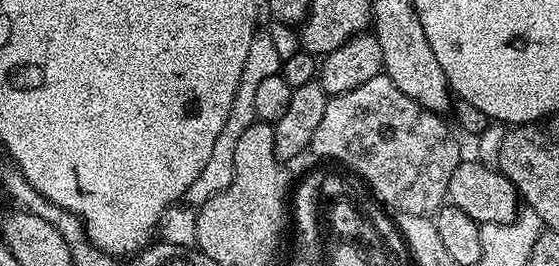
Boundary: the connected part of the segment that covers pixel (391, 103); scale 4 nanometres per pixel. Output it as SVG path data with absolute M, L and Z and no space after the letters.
M383 73L372 77L372 81L364 81L364 85L356 85L356 89L348 93L327 98L324 118L316 128L310 147L323 160L332 154L354 164L357 168L355 176L362 171L374 183L373 196L383 208L395 207L395 212L403 215L430 217L447 202L448 180L460 161L458 143L442 119L445 118L439 112L421 107L408 97L408 93L400 93L400 89L396 89L394 82Z

